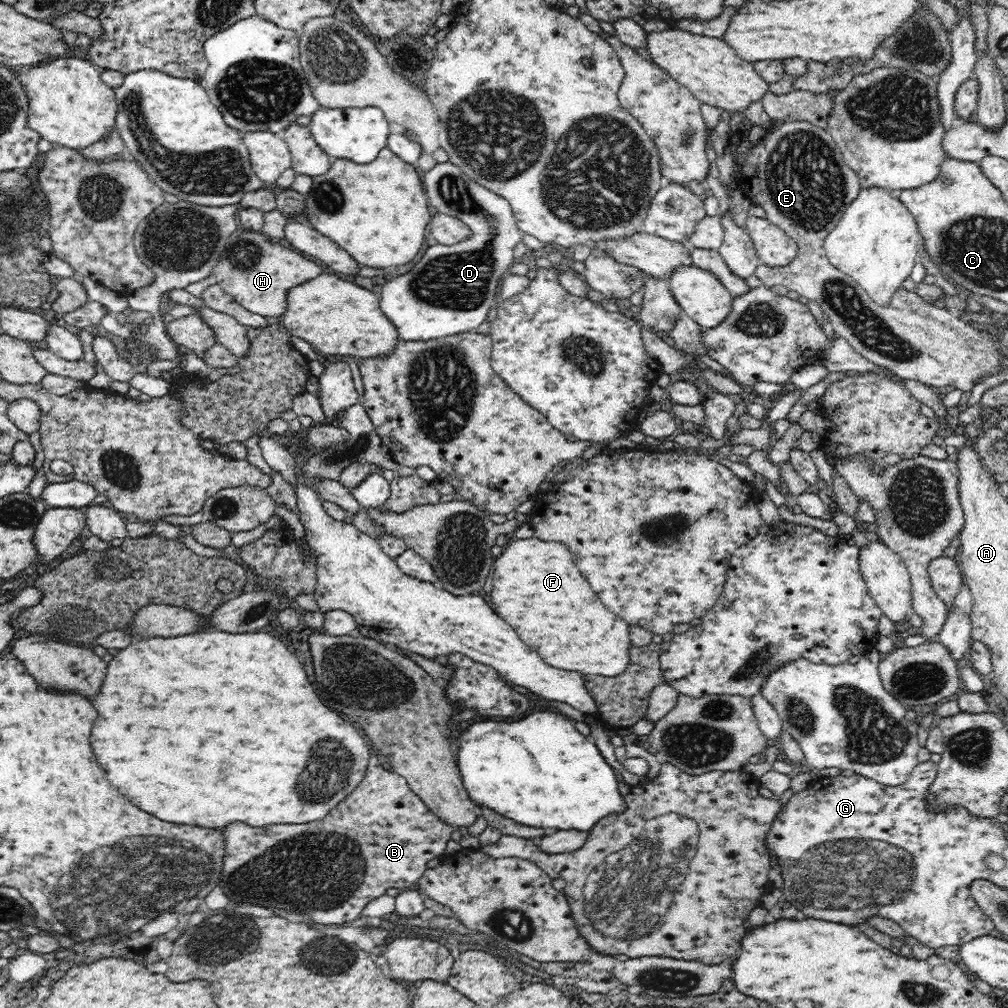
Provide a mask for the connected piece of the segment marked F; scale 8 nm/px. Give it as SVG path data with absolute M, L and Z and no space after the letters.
M536 538L510 541L503 553L494 560L491 572L494 590L492 602L498 604L498 616L506 620L520 638L534 646L546 664L562 670L582 672L585 676L615 677L622 674L630 664L631 640L629 625L617 614L606 610L594 591L590 590L580 569L574 563L572 552L564 545Z

